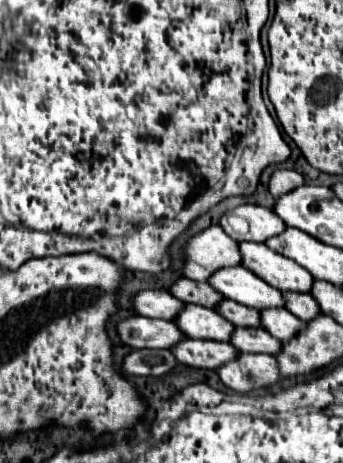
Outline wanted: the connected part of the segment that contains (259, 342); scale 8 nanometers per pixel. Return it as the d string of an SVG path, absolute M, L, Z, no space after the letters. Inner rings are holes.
M236 328L230 340L240 352L248 354L278 354L282 350L282 342L270 336L264 328Z

